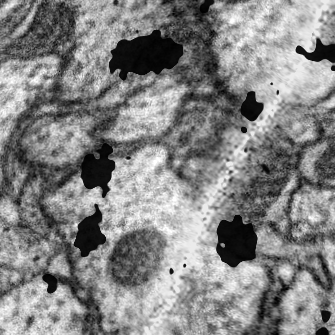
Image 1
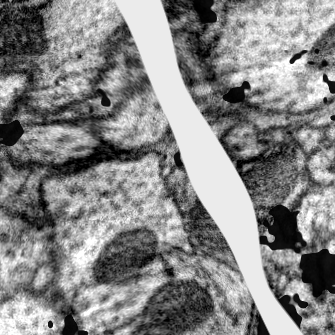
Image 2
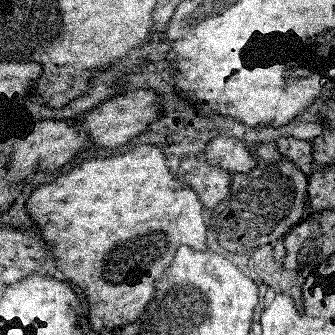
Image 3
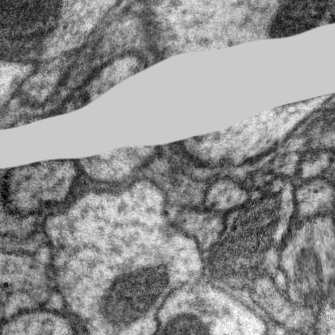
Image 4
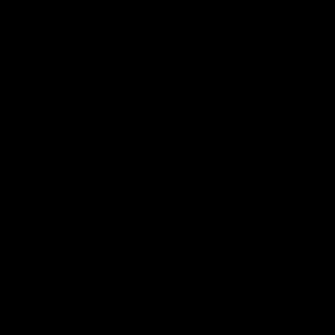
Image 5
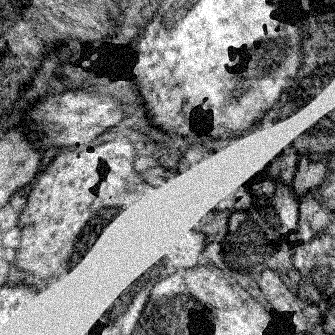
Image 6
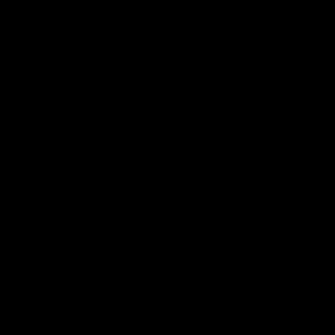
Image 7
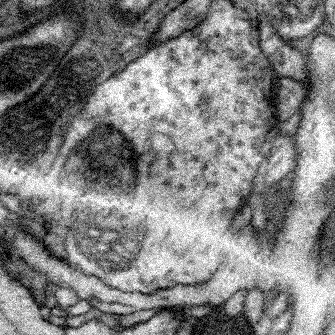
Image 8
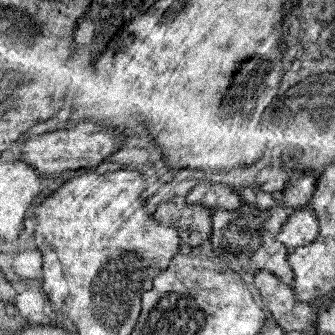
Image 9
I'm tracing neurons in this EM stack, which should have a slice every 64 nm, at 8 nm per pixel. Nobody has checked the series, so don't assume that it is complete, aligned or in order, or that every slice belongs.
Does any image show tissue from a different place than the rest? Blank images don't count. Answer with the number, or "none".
8

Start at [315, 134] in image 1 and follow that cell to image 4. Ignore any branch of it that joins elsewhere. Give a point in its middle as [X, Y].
[287, 164]

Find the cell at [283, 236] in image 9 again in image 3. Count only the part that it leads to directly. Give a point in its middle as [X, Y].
[333, 189]

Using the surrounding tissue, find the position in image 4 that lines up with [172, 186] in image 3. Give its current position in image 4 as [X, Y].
[173, 226]

